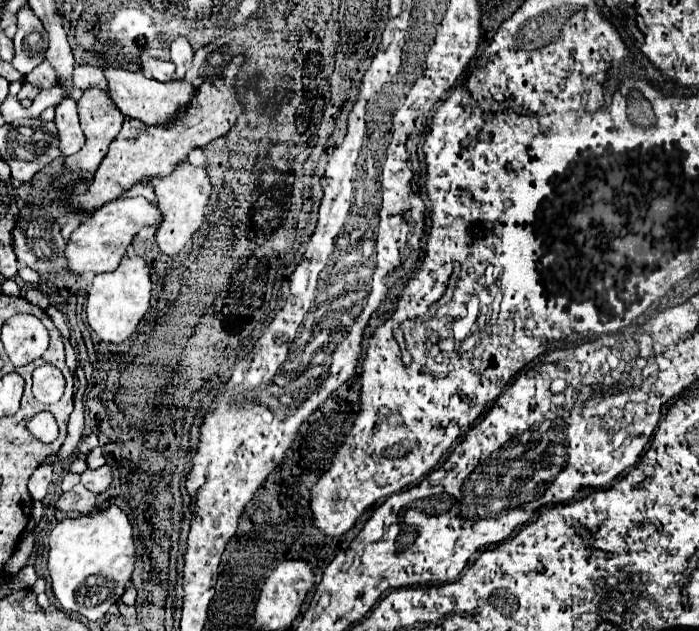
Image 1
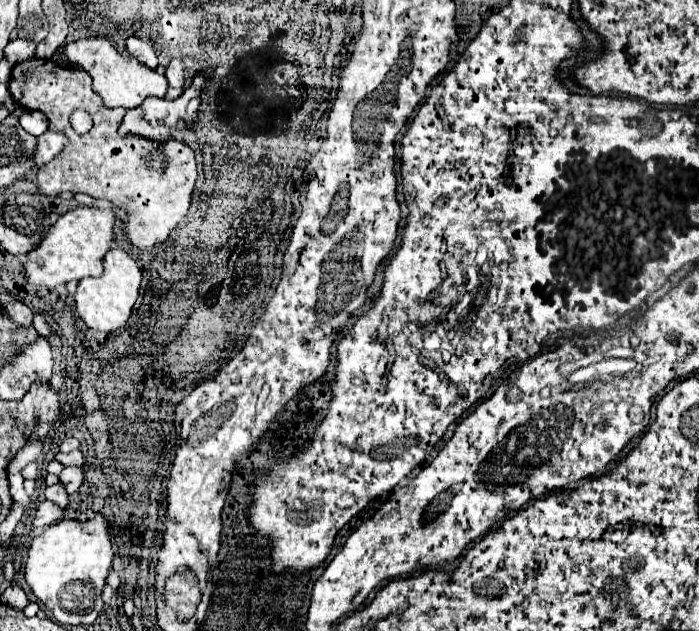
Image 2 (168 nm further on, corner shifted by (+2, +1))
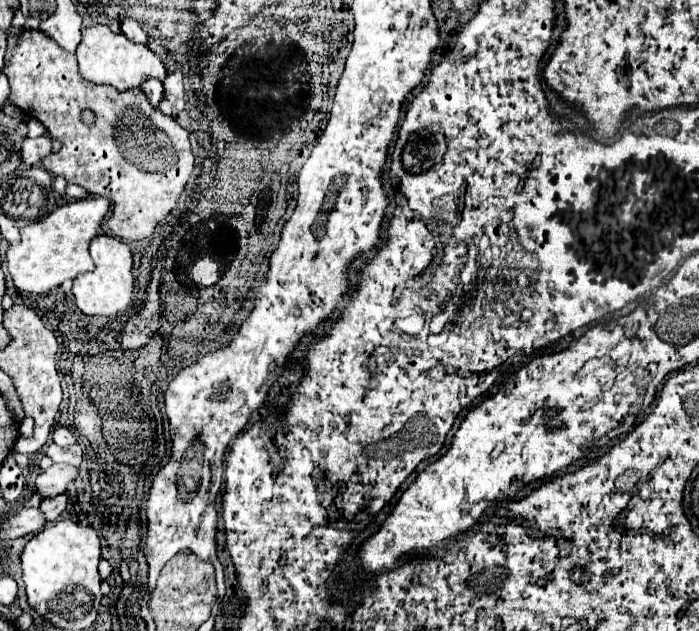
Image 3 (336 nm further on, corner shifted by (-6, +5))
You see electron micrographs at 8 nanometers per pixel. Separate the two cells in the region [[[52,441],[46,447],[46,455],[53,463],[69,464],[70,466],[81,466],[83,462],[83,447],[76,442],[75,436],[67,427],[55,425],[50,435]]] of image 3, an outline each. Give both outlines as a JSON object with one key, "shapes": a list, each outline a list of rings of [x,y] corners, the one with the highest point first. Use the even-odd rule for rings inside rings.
{"shapes":[[[[56,425],[54,429],[52,429],[50,438],[52,439],[52,442],[61,447],[67,447],[78,443],[76,442],[75,436],[70,433],[67,427],[58,427]]],[[[51,441],[46,450],[46,455],[51,458],[53,463],[78,467],[83,462],[83,447],[79,446],[79,443],[61,447]]]]}

